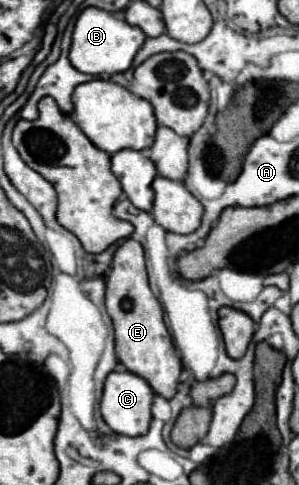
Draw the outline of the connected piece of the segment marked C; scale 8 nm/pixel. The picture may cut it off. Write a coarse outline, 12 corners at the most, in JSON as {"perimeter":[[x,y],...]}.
{"perimeter":[[139,375],[105,379],[101,415],[119,435],[145,435],[153,389]]}

